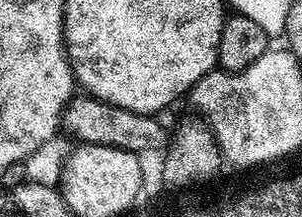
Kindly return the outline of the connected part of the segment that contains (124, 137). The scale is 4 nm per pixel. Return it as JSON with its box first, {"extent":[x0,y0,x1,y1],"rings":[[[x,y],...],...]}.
{"extent":[64,94,167,154],"rings":[[[78,94],[67,105],[64,128],[75,141],[83,144],[103,144],[125,152],[143,154],[142,152],[162,152],[167,147],[166,128],[158,120],[161,119],[104,104],[89,94]]]}

